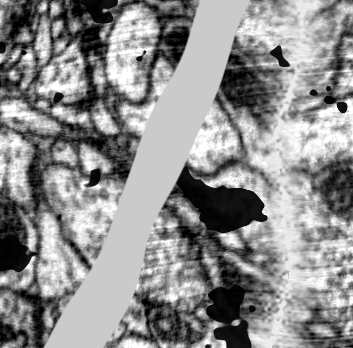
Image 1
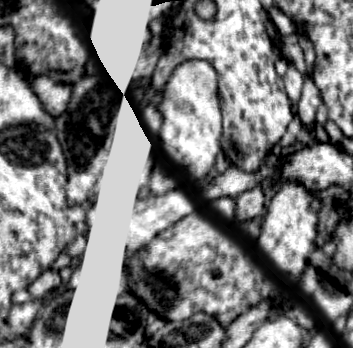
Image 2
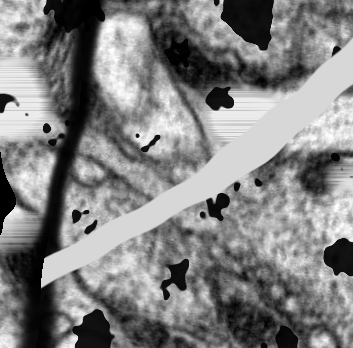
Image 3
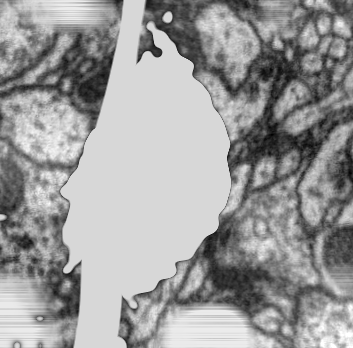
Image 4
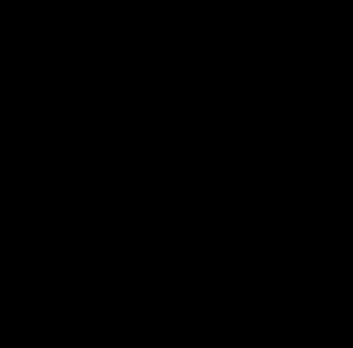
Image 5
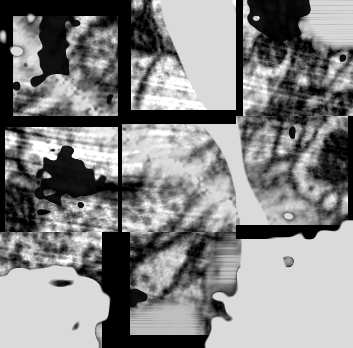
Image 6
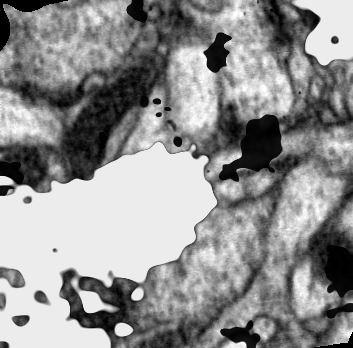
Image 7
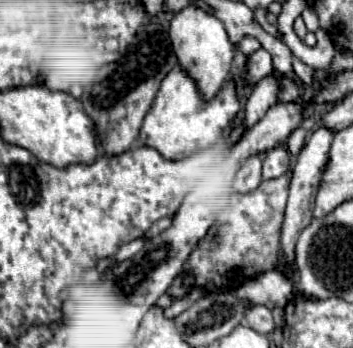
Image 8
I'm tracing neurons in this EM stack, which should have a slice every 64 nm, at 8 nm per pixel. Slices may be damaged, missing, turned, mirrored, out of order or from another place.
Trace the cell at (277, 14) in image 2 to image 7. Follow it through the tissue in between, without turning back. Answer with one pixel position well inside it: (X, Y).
(290, 15)

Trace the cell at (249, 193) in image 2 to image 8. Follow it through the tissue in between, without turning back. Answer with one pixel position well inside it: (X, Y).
(276, 164)

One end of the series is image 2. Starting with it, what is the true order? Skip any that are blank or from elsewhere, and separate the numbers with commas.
2, 7, 3, 1, 8, 4, 6

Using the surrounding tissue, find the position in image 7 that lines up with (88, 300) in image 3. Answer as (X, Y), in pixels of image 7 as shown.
(240, 300)

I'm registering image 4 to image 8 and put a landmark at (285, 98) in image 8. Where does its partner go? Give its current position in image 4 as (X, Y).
(303, 101)

